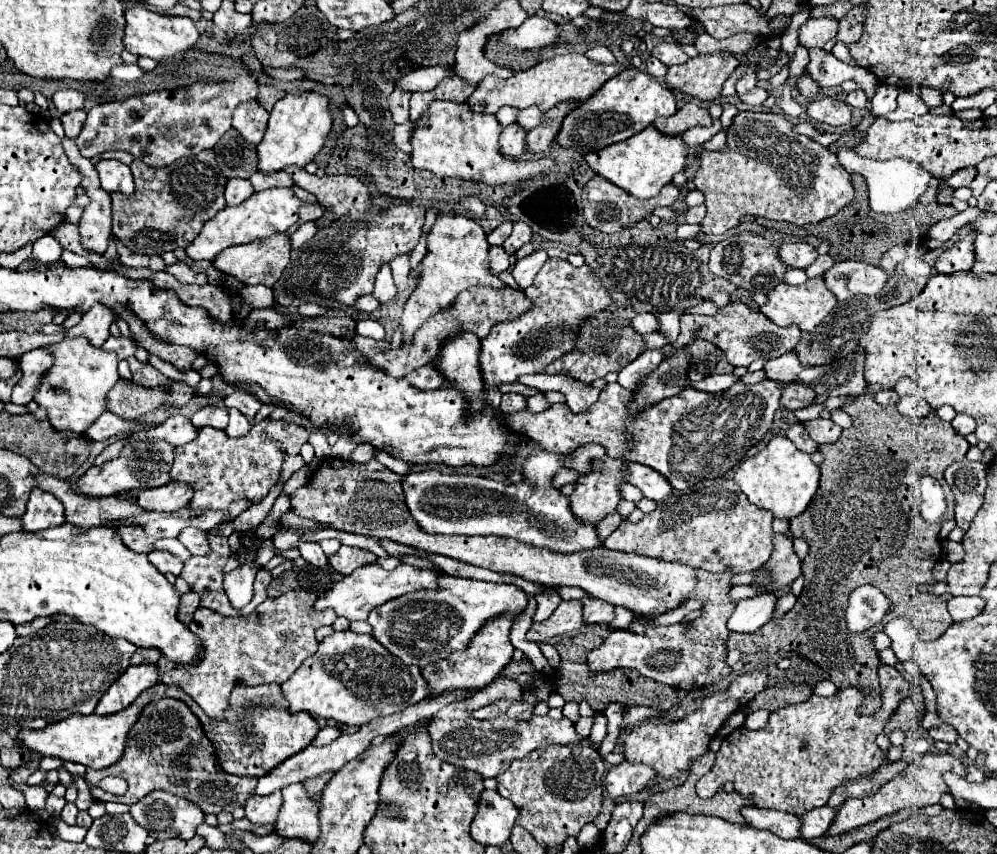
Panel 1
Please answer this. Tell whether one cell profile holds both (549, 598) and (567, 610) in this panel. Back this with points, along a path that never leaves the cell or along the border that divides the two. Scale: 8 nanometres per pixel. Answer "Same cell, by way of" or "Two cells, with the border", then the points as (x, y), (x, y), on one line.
Two cells, with the border (533, 622), (542, 622), (548, 619), (563, 601)

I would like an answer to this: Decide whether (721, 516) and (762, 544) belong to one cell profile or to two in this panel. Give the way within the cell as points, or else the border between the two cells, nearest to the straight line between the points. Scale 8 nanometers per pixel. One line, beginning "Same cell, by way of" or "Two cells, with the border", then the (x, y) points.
Same cell, by way of (723, 533), (737, 528)

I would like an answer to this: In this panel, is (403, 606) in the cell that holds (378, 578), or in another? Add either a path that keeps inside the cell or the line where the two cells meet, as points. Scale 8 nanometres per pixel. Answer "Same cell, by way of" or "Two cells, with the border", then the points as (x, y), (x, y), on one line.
Two cells, with the border (367, 621), (368, 615), (371, 615), (371, 612), (373, 610), (376, 610), (376, 607), (384, 606), (388, 601), (397, 599), (398, 597), (413, 592)

